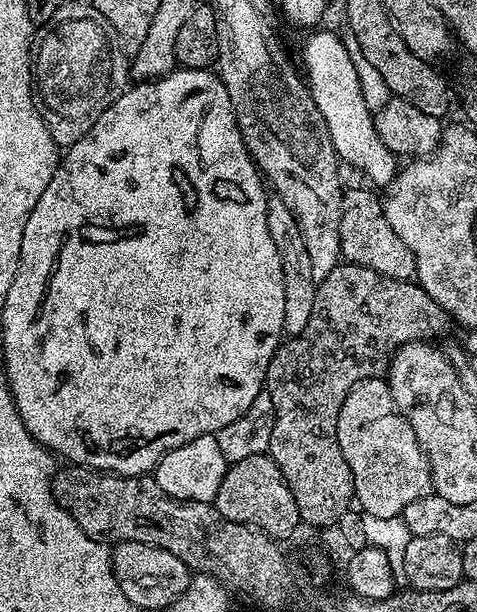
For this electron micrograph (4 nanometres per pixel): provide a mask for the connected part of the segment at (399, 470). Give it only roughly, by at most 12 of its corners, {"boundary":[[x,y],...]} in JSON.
{"boundary":[[390,382],[351,387],[337,438],[360,512],[400,517],[433,493]]}

